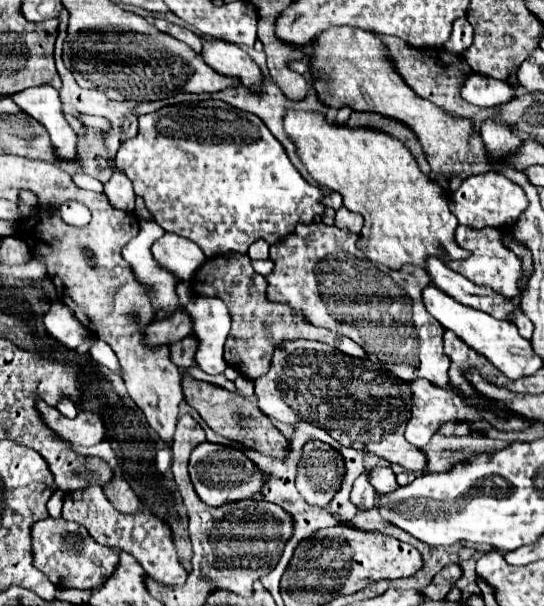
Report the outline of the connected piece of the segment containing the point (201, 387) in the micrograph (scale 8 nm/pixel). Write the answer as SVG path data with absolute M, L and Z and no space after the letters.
M189 376L183 378L183 394L185 400L191 408L195 408L199 412L199 416L207 422L207 426L217 432L219 436L239 442L245 448L253 448L259 450L267 456L285 460L287 458L287 450L289 450L289 440L273 426L273 422L269 418L265 418L265 414L261 414L259 406L253 400L247 400L239 394L233 394L229 390L223 390L219 386L207 384L207 382L197 382Z

